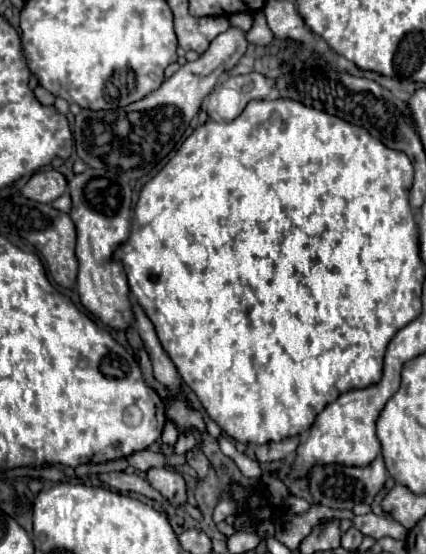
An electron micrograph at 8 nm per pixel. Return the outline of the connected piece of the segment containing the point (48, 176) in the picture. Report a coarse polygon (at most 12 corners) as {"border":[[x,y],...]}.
{"border":[[38,171],[22,195],[52,203],[66,191],[58,171]]}

